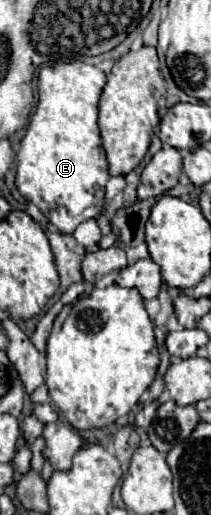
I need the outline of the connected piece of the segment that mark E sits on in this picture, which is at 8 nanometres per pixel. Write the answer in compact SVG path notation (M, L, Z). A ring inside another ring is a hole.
M56 62L38 74L38 106L16 154L16 186L62 232L72 234L76 224L100 216L108 162L98 130L98 100L106 74L84 62Z

